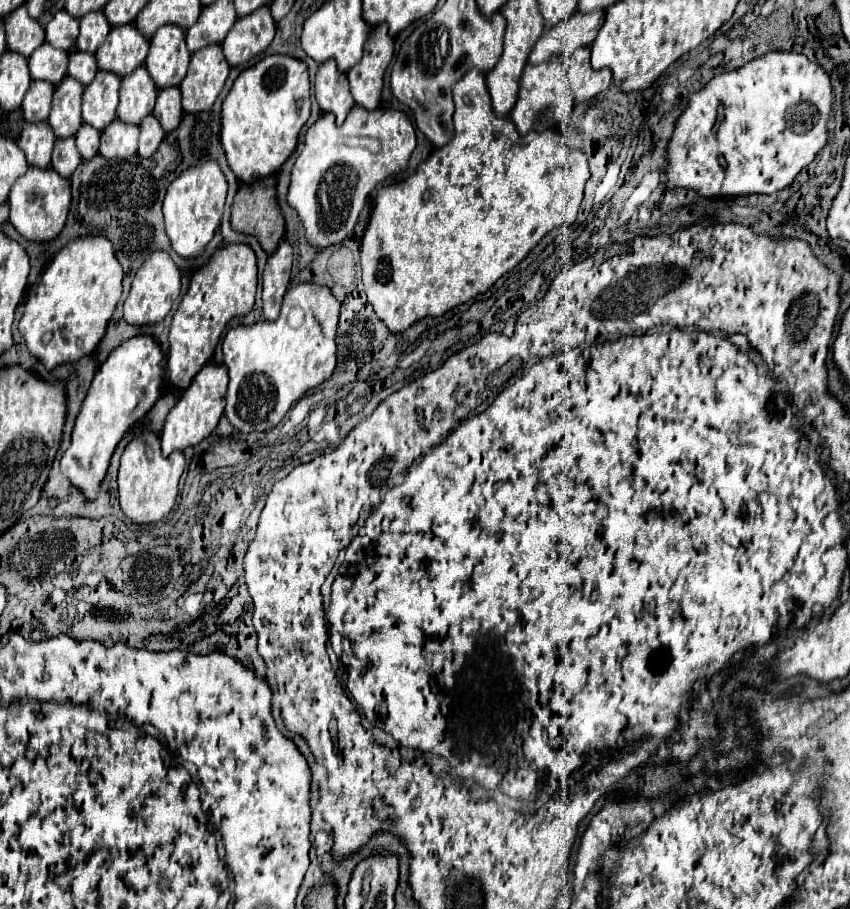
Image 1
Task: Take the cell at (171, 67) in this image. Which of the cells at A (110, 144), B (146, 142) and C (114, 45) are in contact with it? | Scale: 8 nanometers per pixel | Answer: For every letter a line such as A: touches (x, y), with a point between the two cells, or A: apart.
A: apart
B: apart
C: touches (147, 53)

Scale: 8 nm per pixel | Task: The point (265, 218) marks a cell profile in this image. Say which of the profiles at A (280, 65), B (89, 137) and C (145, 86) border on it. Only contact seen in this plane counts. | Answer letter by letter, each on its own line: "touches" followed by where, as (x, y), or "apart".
A: touches (257, 179)
B: apart
C: apart

